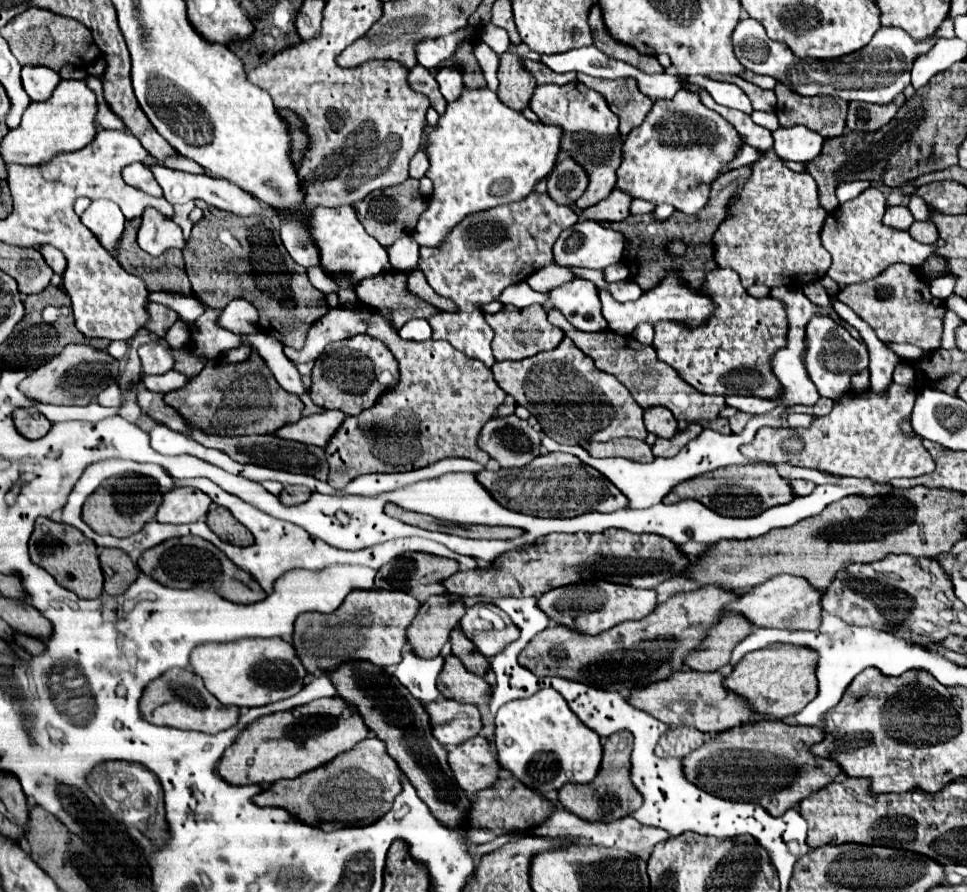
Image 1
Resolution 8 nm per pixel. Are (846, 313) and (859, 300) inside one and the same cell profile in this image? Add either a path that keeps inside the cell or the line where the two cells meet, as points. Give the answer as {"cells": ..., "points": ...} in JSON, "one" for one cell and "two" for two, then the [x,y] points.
{"cells":"two","points":[[835,297],[841,303],[845,303],[847,307],[853,309],[867,325],[873,328],[877,337],[888,345]]}

